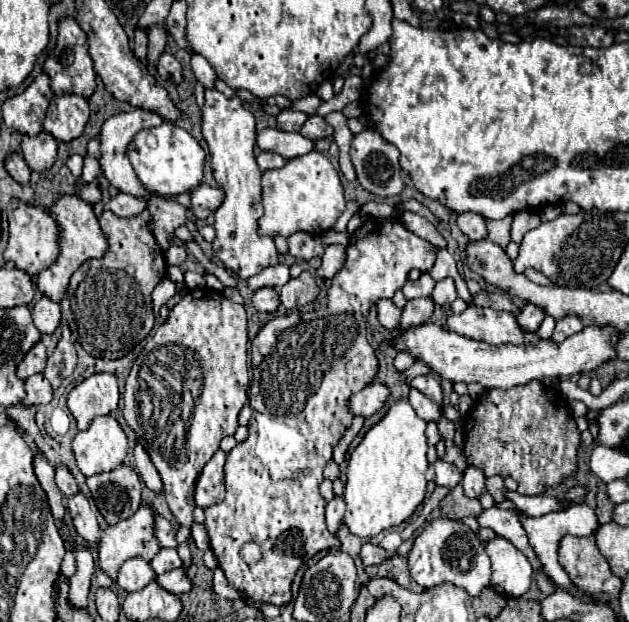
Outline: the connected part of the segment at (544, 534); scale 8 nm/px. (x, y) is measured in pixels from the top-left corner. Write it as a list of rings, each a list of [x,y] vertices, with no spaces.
[[[575,504],[575,506],[569,506],[567,510],[561,510],[561,512],[549,512],[541,518],[529,518],[525,514],[521,514],[521,522],[523,522],[523,528],[529,536],[529,544],[533,546],[535,554],[539,556],[539,560],[543,562],[543,570],[547,576],[551,576],[551,580],[561,586],[563,590],[569,590],[573,596],[577,596],[581,602],[587,602],[587,604],[593,604],[591,598],[587,598],[585,594],[581,594],[577,590],[577,586],[571,582],[571,578],[567,576],[567,572],[561,568],[559,560],[557,560],[557,550],[559,550],[559,542],[563,540],[563,536],[567,534],[573,534],[573,536],[591,536],[595,530],[597,530],[597,516],[593,512],[593,508],[589,508],[587,504]]]

